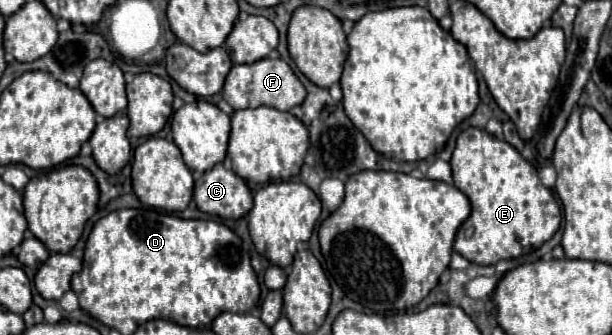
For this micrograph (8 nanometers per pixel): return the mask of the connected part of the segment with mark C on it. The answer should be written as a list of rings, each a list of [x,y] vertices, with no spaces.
[[[225,163],[215,165],[195,181],[193,199],[201,211],[223,219],[239,219],[253,207],[251,189]]]

